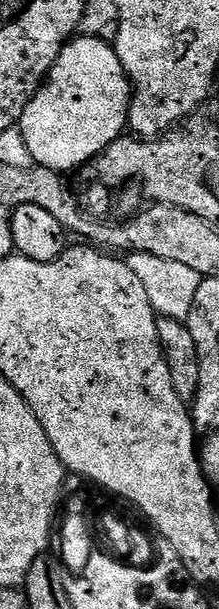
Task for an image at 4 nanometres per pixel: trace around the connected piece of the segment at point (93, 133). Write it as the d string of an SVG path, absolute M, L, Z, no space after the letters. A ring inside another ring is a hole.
M76 37L64 44L62 53L54 61L48 76L40 85L40 90L26 105L18 128L25 139L33 164L61 173L75 172L96 155L101 155L115 139L121 138L128 127L128 104L130 84L124 72L122 61L116 55L111 42L102 39Z

